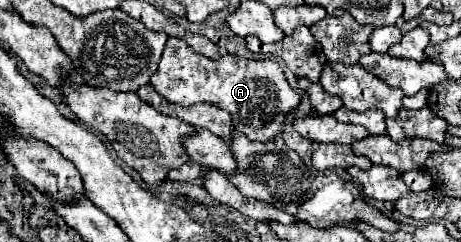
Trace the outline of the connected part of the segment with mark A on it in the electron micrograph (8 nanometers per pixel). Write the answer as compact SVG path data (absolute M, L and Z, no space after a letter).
M177 37L167 39L159 67L151 77L151 85L167 101L177 103L177 105L193 105L193 103L207 101L207 103L213 103L213 105L225 109L233 117L233 127L237 131L245 133L251 141L269 141L269 139L275 139L277 135L281 135L285 113L295 109L301 101L301 97L289 87L279 63L275 63L271 59L243 59L235 53L225 53L225 55L219 55L219 59L209 59L205 55L191 51L191 47L187 47L187 43L183 43Z

